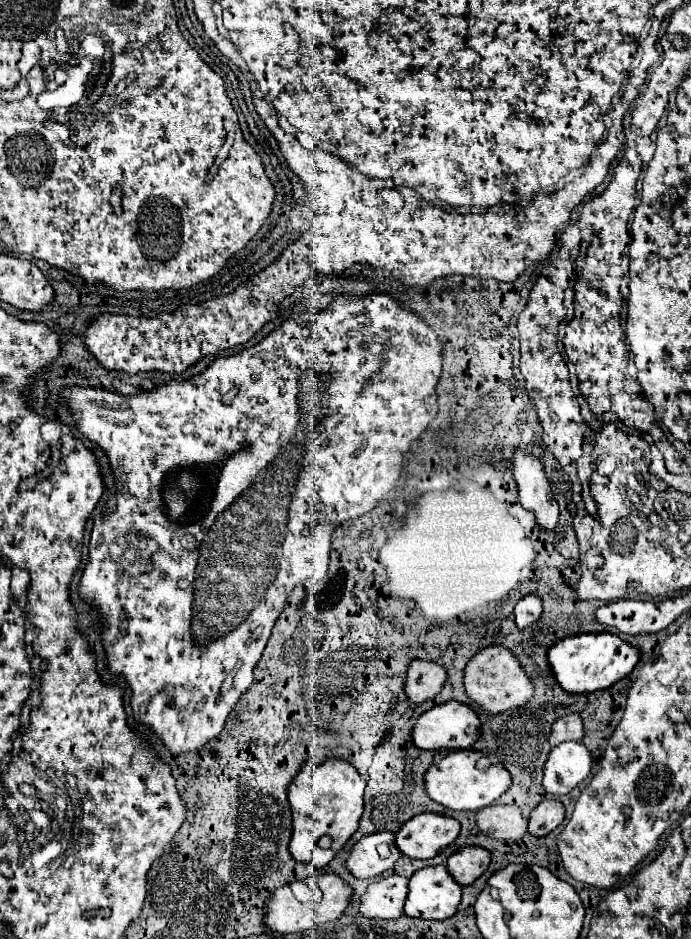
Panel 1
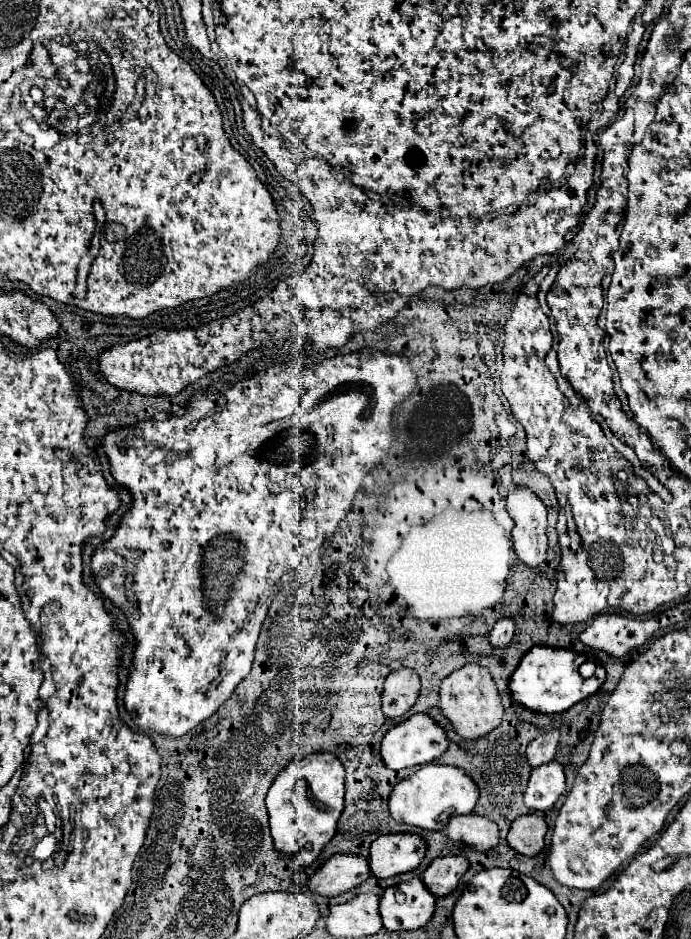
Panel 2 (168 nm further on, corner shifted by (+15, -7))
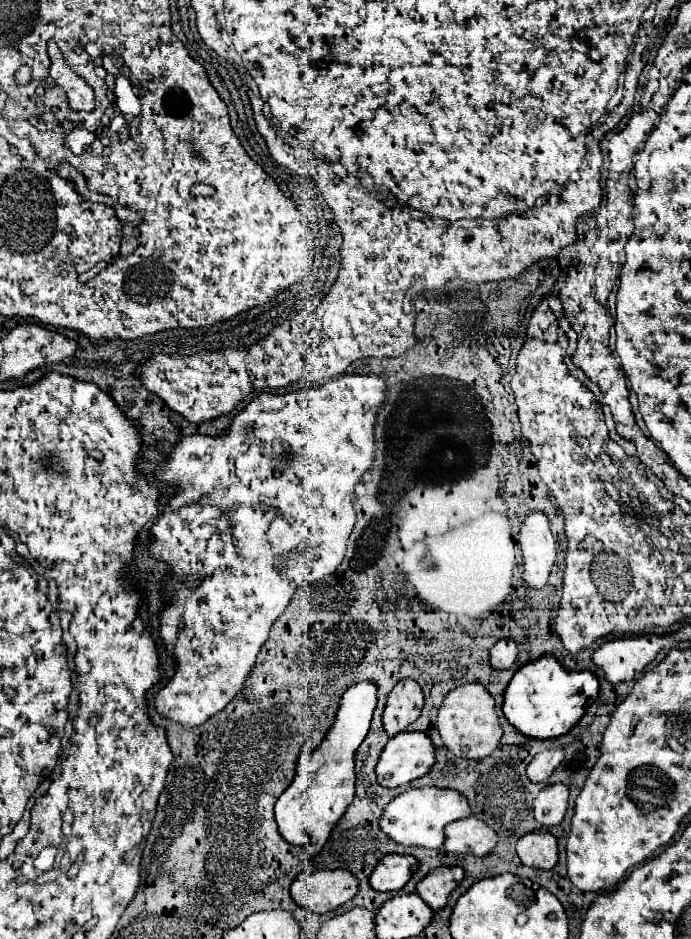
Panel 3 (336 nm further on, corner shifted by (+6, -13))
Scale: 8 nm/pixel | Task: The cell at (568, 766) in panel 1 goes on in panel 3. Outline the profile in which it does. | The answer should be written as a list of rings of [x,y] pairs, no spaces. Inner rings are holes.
[[[562,783],[544,787],[534,799],[534,817],[542,827],[558,825],[568,807],[568,789]]]

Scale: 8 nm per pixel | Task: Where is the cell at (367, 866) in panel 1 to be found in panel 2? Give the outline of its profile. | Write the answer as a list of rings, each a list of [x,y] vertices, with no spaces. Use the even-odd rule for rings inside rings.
[[[333,855],[303,883],[303,887],[311,889],[315,895],[337,897],[355,889],[367,877],[371,877],[369,861],[361,859],[361,855]]]

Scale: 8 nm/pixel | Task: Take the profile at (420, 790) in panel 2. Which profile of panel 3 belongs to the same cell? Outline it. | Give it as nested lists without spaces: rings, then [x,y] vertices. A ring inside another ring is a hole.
[[[420,787],[420,789],[408,789],[400,793],[392,803],[388,803],[380,819],[380,827],[390,839],[406,847],[418,845],[428,849],[442,849],[444,827],[470,813],[472,813],[470,803],[458,791],[442,787]]]

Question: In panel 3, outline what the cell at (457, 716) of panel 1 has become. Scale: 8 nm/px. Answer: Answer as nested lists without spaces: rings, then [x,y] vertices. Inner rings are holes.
[[[404,731],[386,743],[376,765],[376,777],[384,787],[408,785],[426,775],[434,761],[432,739],[422,731]]]

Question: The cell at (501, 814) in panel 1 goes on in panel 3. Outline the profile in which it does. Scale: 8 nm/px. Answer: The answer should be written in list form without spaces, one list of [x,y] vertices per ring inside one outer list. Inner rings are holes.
[[[474,815],[458,819],[446,825],[444,849],[448,853],[472,853],[484,857],[492,853],[498,843],[498,835],[484,821],[478,821]]]

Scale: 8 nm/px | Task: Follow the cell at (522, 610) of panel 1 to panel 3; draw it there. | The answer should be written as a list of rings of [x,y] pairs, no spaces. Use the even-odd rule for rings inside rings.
[[[504,637],[490,649],[490,665],[494,669],[508,669],[518,657],[518,645],[514,639]]]

